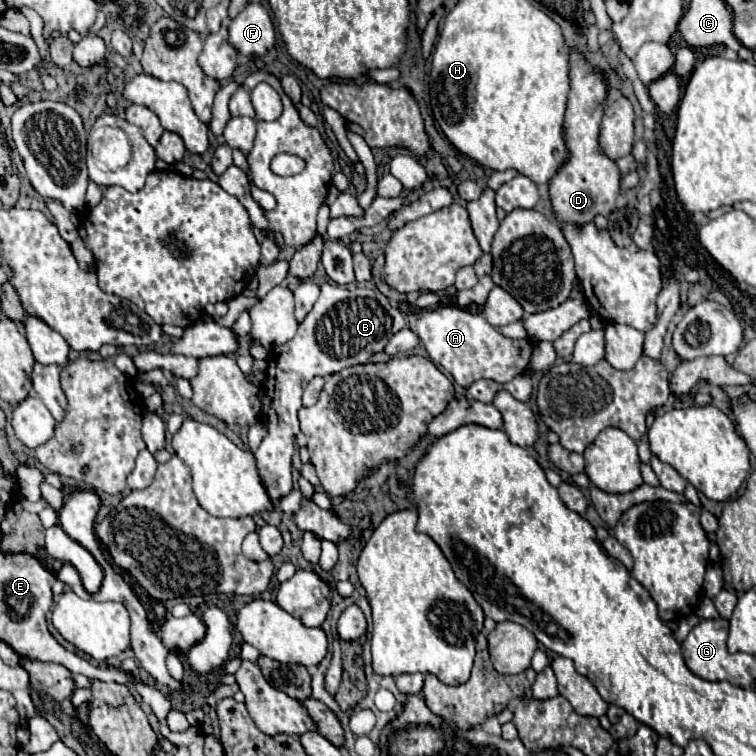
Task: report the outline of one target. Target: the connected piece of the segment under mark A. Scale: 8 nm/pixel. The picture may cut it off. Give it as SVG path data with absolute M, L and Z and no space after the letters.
M439 306L429 312L423 310L419 314L415 332L423 342L429 358L435 364L443 366L463 388L469 388L473 382L483 378L505 384L527 370L533 354L531 340L507 338L499 334L499 330L493 328L485 318L471 314L459 306Z

